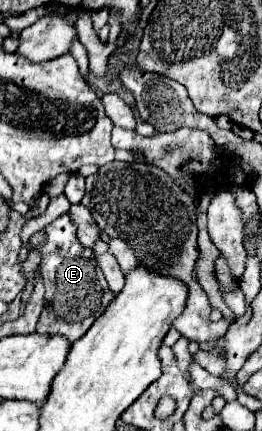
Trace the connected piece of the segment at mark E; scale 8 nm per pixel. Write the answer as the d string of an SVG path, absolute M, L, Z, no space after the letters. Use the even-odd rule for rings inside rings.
M68 212L58 216L50 224L46 224L40 232L44 234L44 242L38 246L28 244L30 250L40 252L40 258L42 258L40 260L40 276L46 286L46 306L38 320L36 332L50 334L50 336L60 334L60 336L66 336L68 342L72 344L88 332L88 328L94 324L94 320L112 302L114 294L108 290L104 274L98 268L94 250L84 248L78 242L76 224L72 222Z

